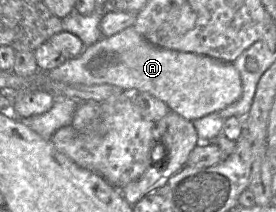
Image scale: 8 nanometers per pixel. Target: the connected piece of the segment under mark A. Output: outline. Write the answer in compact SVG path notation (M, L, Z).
M133 26L86 46L80 55L49 70L48 76L69 84L112 84L124 92L147 92L163 101L170 111L189 121L219 112L242 95L242 79L231 62L156 46Z

